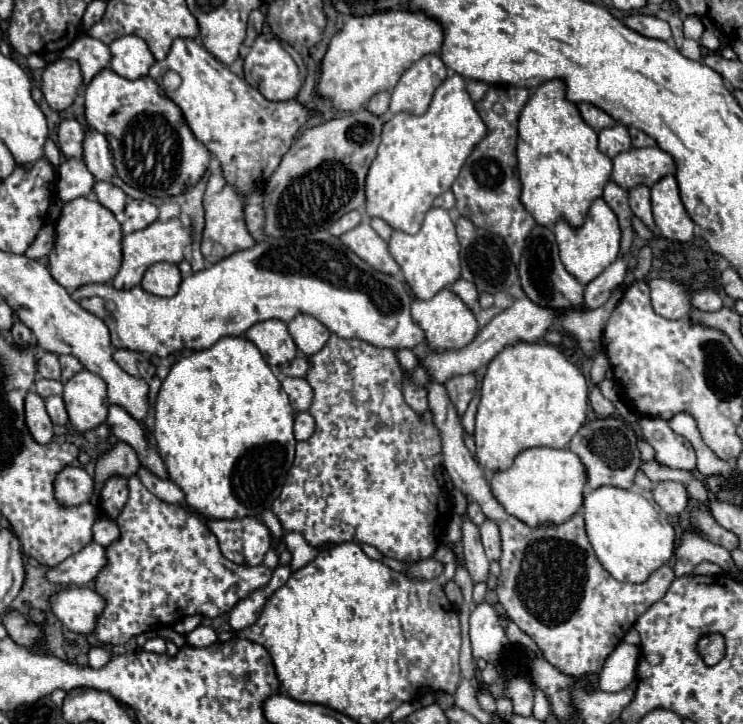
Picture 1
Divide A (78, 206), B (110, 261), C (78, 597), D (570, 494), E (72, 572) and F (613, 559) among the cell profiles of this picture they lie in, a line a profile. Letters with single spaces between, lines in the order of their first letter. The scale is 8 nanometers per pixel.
A B
C
D
E
F

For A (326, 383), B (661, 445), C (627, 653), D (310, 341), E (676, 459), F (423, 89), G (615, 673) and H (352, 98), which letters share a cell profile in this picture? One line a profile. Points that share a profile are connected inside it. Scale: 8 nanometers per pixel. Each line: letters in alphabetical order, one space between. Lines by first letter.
A
B E
C G
D
F
H

